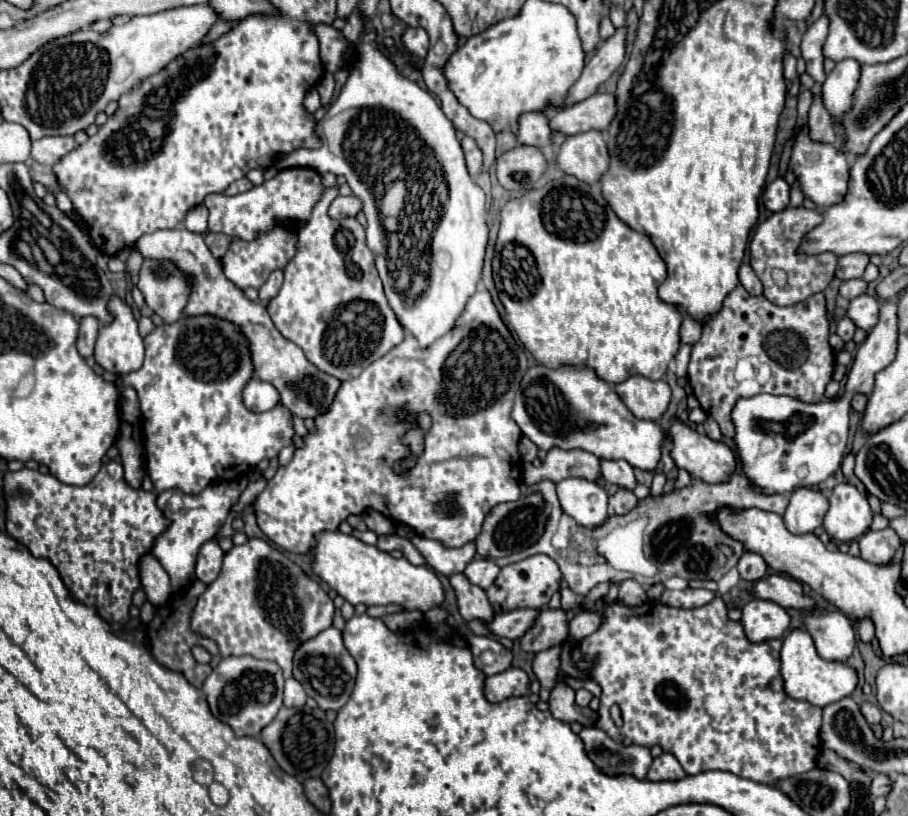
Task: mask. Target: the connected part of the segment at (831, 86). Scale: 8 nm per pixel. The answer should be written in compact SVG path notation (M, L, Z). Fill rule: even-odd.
M838 62L836 68L828 74L822 96L824 106L832 114L832 118L842 118L846 110L850 110L850 98L854 98L854 90L858 90L858 74L860 66L858 62Z

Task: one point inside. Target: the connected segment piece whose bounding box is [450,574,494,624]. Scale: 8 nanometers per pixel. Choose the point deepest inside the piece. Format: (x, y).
(473, 602)

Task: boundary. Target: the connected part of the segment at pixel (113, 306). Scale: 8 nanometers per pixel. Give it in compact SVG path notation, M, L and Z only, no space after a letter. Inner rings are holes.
M112 296L110 302L108 302L108 310L112 314L112 322L106 324L106 326L100 326L98 338L96 338L94 358L104 370L124 376L124 374L138 370L142 366L142 362L144 362L144 342L142 342L142 336L138 334L138 322L132 314L132 308L124 300L120 300L118 296Z

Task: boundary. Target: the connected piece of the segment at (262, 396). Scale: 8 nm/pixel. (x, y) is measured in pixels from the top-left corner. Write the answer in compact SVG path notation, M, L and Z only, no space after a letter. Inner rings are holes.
M252 378L244 388L244 404L252 412L266 412L278 404L278 390L260 378Z

